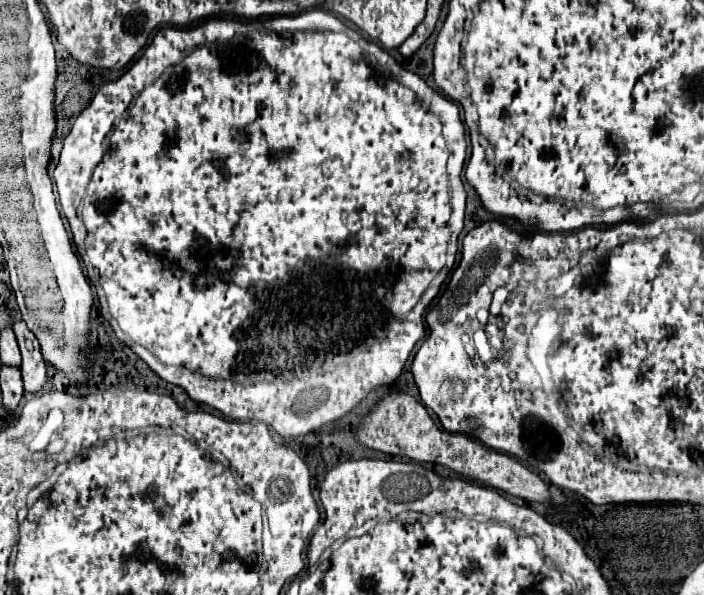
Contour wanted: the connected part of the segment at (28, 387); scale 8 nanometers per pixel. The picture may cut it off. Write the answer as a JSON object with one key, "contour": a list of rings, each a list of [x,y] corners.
{"contour":[[[24,320],[14,322],[14,334],[20,344],[22,352],[22,380],[24,380],[24,390],[26,392],[38,392],[46,384],[46,364],[40,352],[38,338],[34,336],[32,330],[28,330]]]}

